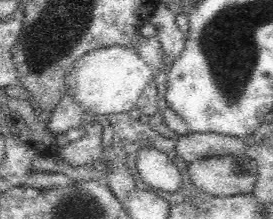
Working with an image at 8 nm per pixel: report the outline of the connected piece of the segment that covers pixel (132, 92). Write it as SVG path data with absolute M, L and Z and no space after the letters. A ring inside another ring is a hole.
M128 47L95 48L80 56L68 70L66 76L66 92L74 95L78 106L84 112L92 114L120 115L121 113L136 114L136 102L146 88L146 84L155 76L150 63L137 55Z

